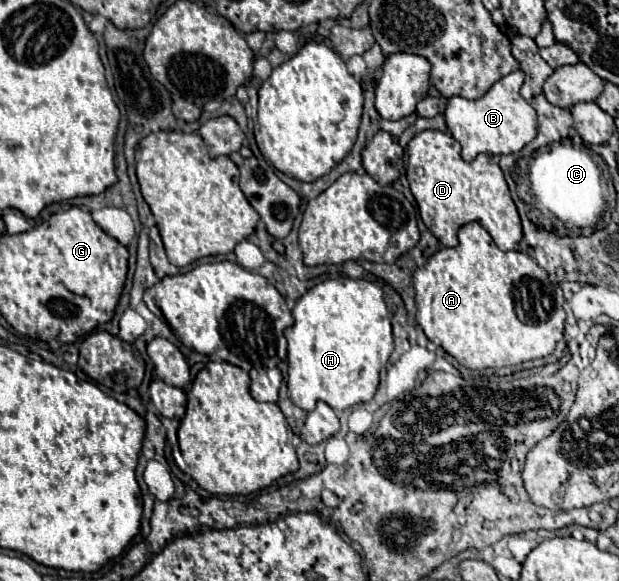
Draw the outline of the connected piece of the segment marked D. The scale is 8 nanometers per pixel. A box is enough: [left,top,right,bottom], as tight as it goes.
[406,130,522,250]

